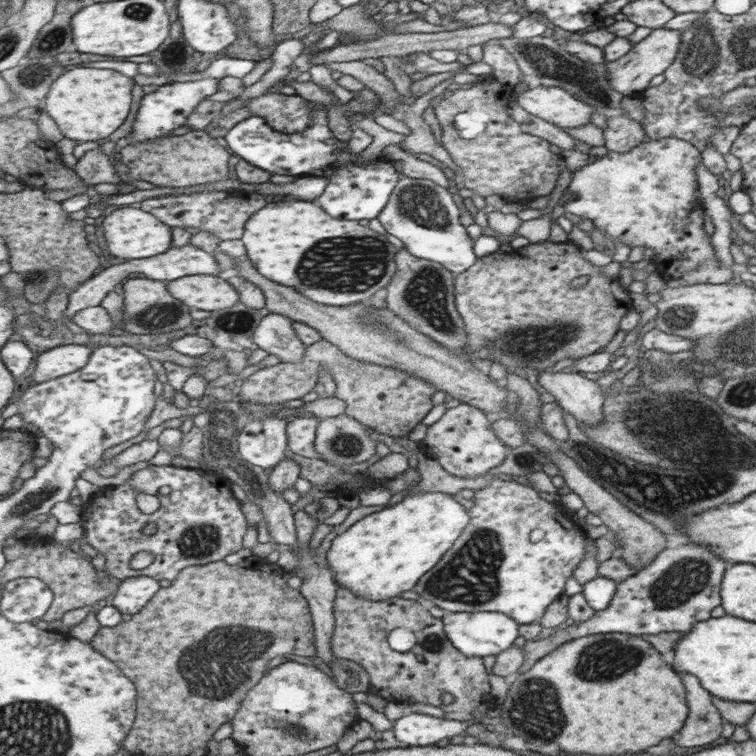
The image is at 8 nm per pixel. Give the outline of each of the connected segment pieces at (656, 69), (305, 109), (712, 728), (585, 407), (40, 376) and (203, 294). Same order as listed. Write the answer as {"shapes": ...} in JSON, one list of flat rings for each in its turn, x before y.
{"shapes":[[[653,29,635,43,629,51,614,61,605,62,607,68,607,82,615,92,622,96,634,97,635,92,641,92,649,87,649,80,658,74,664,74,667,68,676,60,682,42,681,32,672,29]],[[265,93,247,100,243,106,251,111,251,117,261,117,277,131,297,132,308,129,312,118,309,101,299,95]],[[679,672,681,678,685,678,685,690,689,692,688,708,689,722,685,722,685,730,677,734,677,746,693,748,693,746,705,746,713,742,721,732,722,720,717,710,709,700,707,690,703,690,695,676]],[[544,370,537,374,537,382,554,396,562,410,573,416,576,424,583,422,591,428,599,426,605,402,603,392,595,381,568,370,555,373]],[[79,344,61,345,59,348,49,349,37,355,32,372,33,380,42,383,76,373,88,365,91,357,91,348]],[[216,275,183,276,168,282,167,288,172,298,191,309,205,312,237,305,240,301,239,292]]]}

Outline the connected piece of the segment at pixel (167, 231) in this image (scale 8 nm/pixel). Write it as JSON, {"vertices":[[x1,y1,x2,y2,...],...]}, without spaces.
{"vertices":[[122,207,115,209,102,223,107,249,125,260,156,257,165,253,172,245,171,228,151,214,139,208]]}

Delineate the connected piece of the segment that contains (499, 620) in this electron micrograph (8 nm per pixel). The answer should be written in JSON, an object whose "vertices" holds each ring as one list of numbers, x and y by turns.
{"vertices":[[446,612,440,619,444,623,444,630,449,641,467,658,473,658,473,656,481,658,503,653,505,648,509,648,511,642,517,638,518,624,515,624,508,615,499,612]]}

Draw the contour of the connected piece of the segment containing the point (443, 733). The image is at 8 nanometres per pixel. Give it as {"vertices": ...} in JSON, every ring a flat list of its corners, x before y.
{"vertices":[[408,713,392,722,390,731,395,740,405,742,407,746,435,745,443,738,462,734,467,727,479,720,451,720,433,718,425,714]]}

